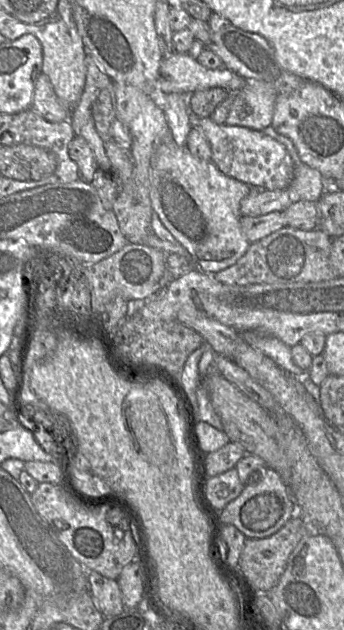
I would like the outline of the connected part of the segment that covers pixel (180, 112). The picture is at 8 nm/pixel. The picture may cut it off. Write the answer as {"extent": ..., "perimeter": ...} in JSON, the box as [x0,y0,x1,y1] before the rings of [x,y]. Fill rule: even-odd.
{"extent":[161,93,192,146],"perimeter":[[[170,93],[161,98],[161,106],[165,112],[171,134],[178,145],[186,146],[187,138],[192,129],[190,95],[188,93]]]}

